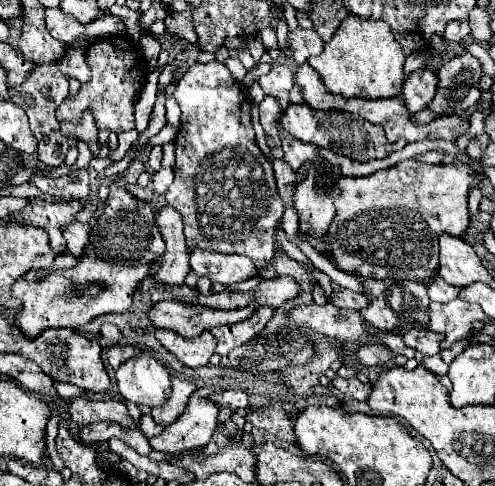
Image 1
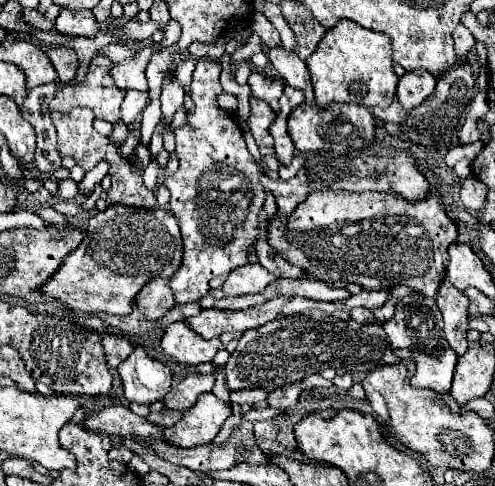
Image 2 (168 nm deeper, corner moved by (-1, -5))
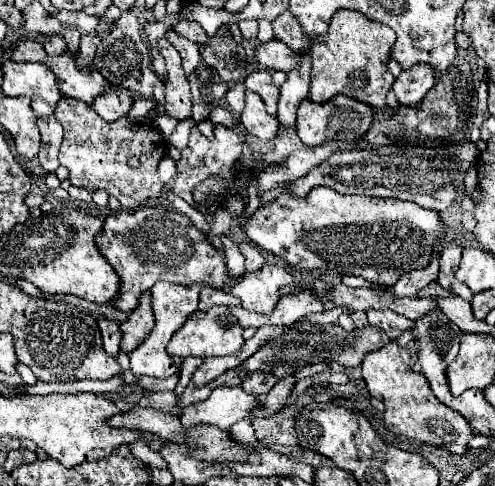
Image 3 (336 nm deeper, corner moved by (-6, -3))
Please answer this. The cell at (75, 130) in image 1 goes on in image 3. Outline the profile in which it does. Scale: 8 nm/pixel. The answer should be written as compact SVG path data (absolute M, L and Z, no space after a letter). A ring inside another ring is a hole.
M66 97L58 101L54 117L64 127L64 141L58 159L60 165L70 169L68 179L74 187L84 187L90 191L104 189L108 191L108 195L120 201L122 209L136 209L148 199L162 195L164 185L158 179L156 167L166 153L168 143L152 125L132 123L126 117L108 123L88 103ZM132 157L138 159L138 167L132 167L128 163L128 159Z

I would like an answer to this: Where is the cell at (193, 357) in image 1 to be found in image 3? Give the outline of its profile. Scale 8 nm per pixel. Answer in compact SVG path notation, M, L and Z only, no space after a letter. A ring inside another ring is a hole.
M210 307L208 311L194 311L186 323L172 335L166 351L180 357L224 357L236 353L244 343L242 327L232 319L228 307Z

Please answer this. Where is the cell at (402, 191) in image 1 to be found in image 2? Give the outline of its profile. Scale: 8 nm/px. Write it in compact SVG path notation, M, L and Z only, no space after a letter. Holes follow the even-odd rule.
M313 191L289 217L285 223L281 223L279 215L275 215L273 219L269 219L267 223L267 243L285 259L289 261L291 265L297 265L301 267L303 271L311 273L313 277L321 279L321 281L327 281L327 283L333 283L333 281L347 281L347 283L357 283L361 285L363 289L369 289L369 291L379 291L379 289L385 289L385 287L399 287L399 285L405 285L405 287L411 287L413 291L417 293L423 293L425 297L435 297L437 295L437 289L439 289L439 283L445 275L445 263L447 263L447 247L451 243L457 241L457 227L455 223L447 217L443 205L441 205L441 197L431 193L427 199L419 201L419 203L409 203L405 201L403 197L399 195L393 195L393 193L377 193L377 191L365 191L365 193L347 193L347 191Z

